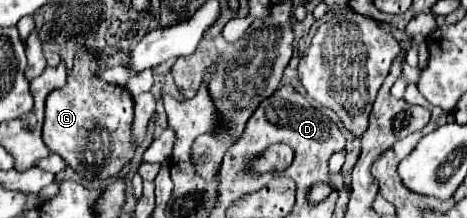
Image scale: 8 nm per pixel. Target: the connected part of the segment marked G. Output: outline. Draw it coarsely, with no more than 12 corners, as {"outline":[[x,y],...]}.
{"outline":[[84,48],[42,138],[84,180],[132,160],[134,100]]}

